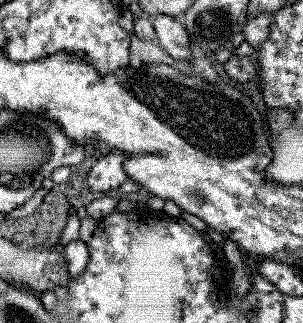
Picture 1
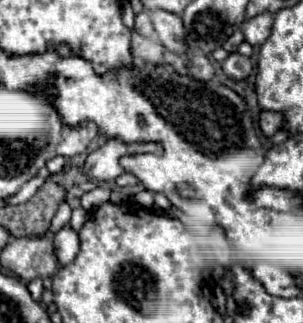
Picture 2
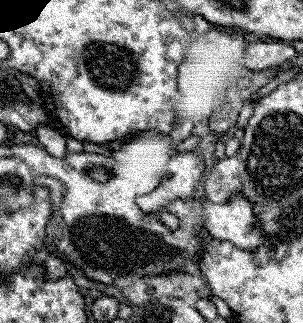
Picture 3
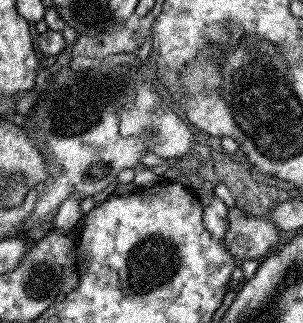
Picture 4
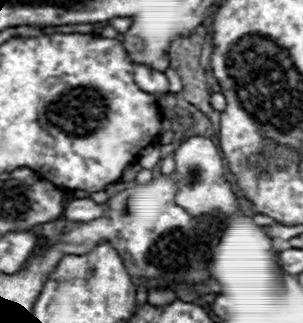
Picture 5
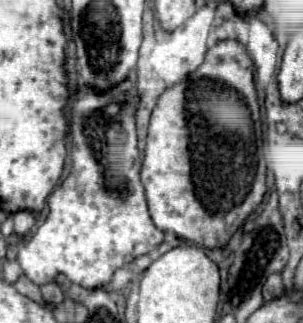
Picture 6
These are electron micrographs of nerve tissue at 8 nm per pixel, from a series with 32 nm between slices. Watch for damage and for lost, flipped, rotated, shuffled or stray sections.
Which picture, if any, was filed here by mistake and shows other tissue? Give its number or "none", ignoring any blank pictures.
6

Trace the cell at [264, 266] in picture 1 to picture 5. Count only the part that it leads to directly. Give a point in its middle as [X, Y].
[9, 253]

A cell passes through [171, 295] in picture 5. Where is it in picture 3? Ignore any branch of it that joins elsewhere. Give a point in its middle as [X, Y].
[53, 268]

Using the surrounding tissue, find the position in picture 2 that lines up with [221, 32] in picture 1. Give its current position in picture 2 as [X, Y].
[221, 30]

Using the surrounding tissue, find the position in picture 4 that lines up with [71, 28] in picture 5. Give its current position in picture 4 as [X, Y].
[222, 309]

